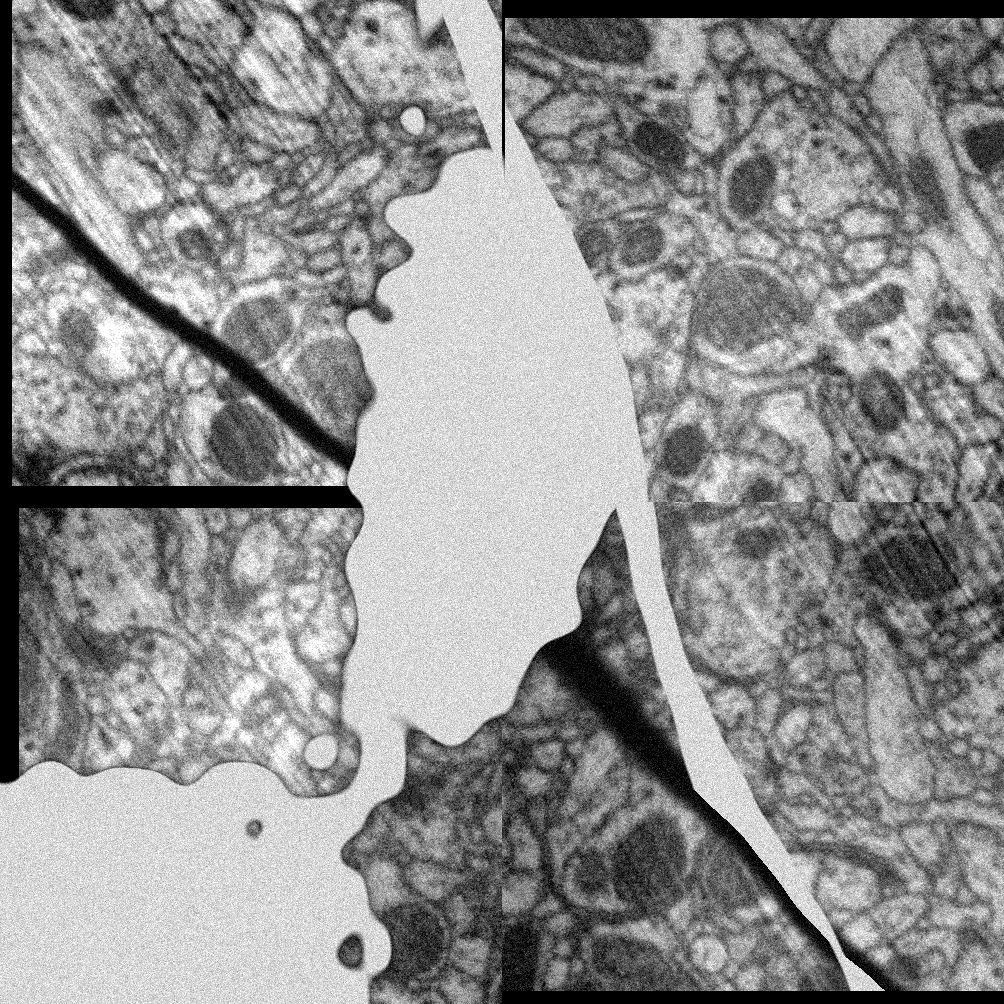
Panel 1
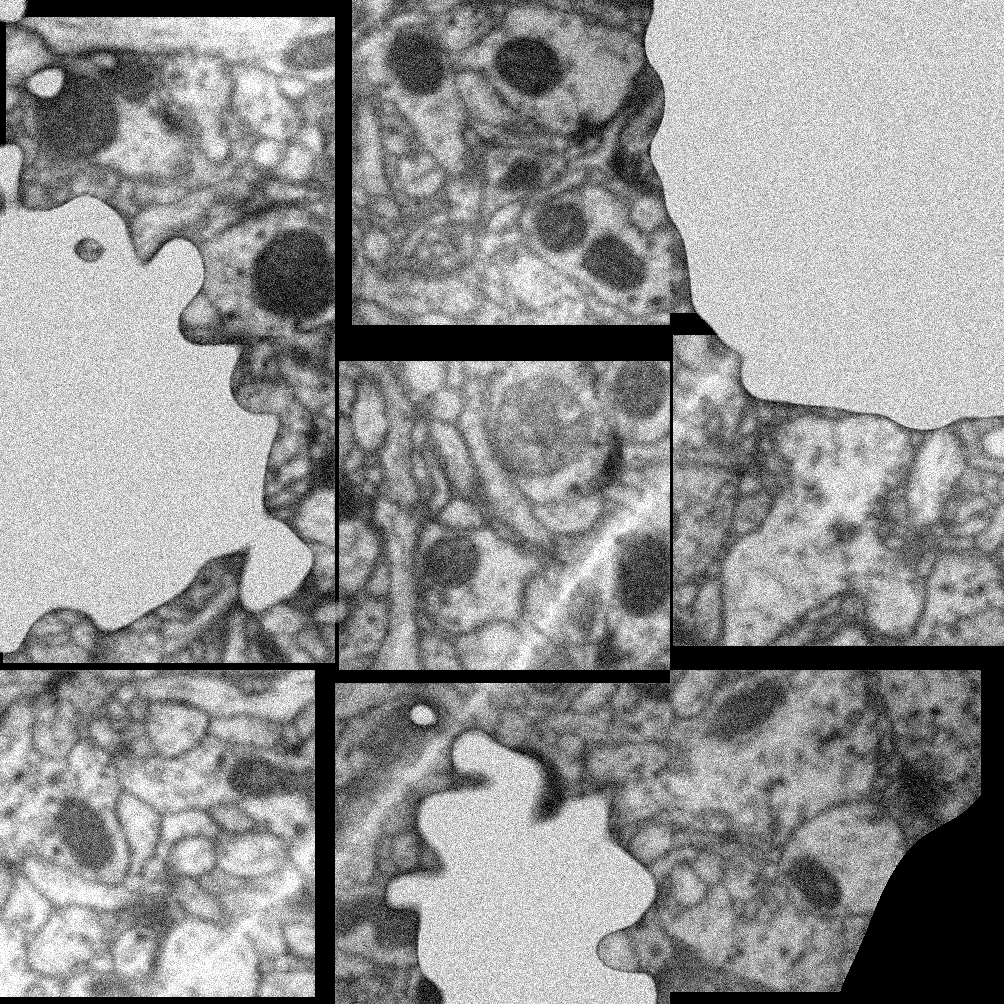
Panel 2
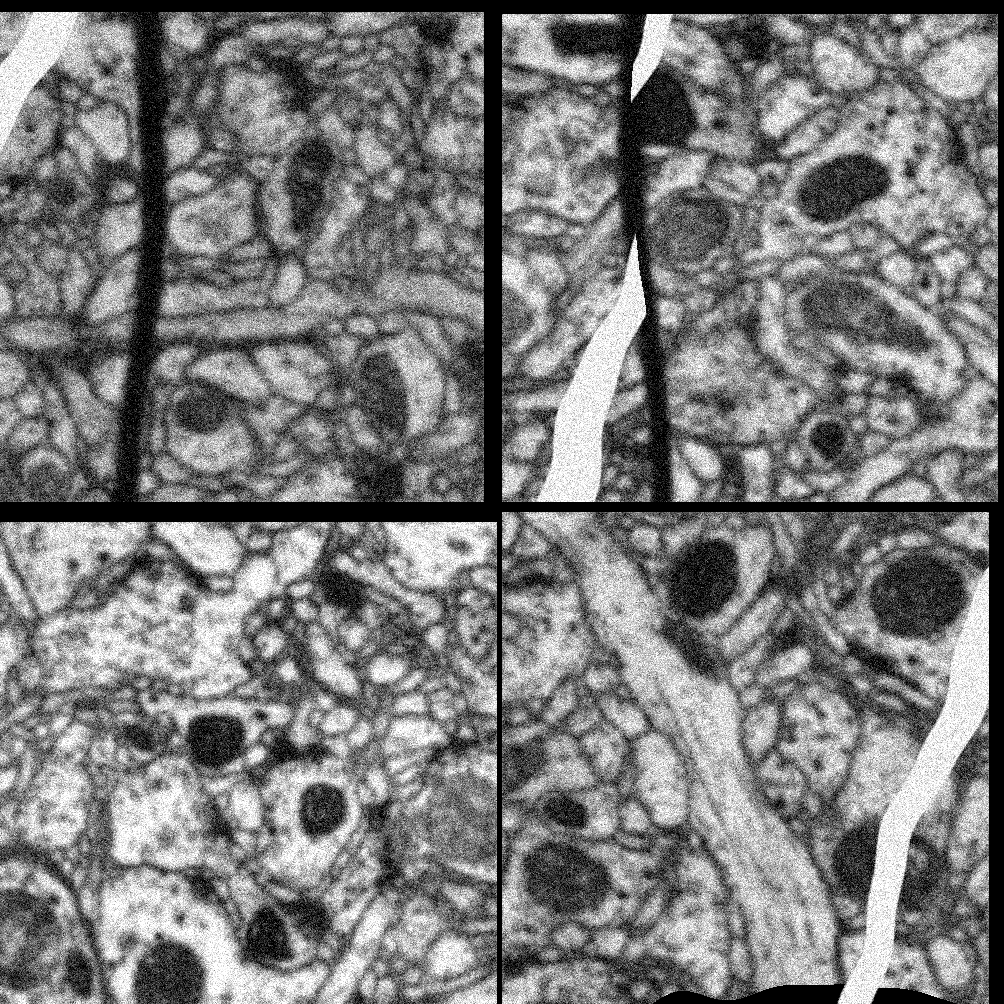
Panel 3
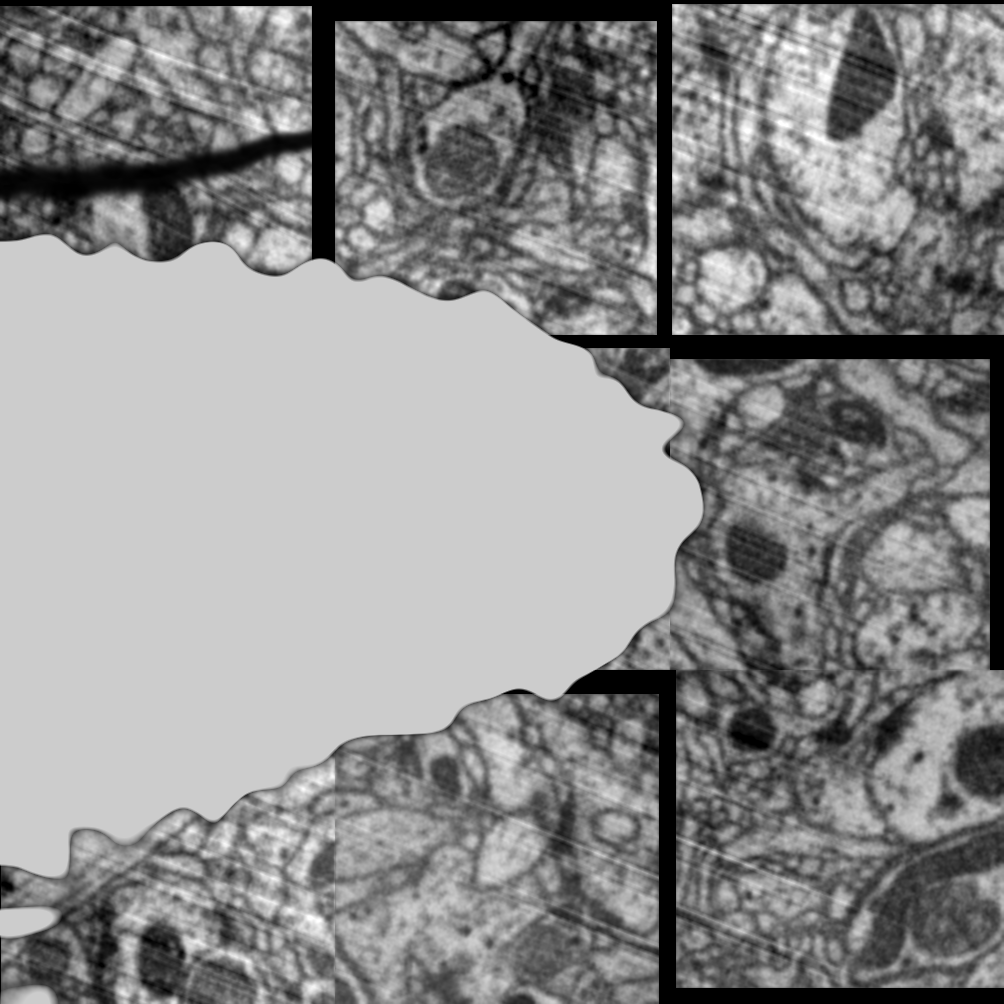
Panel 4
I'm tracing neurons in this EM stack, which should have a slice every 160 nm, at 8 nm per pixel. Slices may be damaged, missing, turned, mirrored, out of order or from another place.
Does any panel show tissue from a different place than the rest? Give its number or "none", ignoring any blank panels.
none

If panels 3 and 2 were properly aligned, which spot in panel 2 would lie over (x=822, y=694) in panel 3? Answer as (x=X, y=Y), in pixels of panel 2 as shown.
(x=251, y=143)

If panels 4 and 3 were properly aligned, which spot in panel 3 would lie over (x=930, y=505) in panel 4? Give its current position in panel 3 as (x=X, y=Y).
(x=981, y=789)

